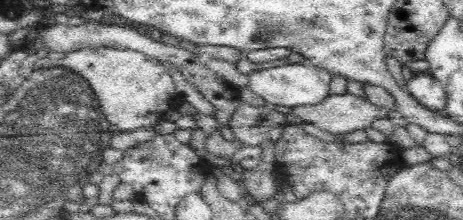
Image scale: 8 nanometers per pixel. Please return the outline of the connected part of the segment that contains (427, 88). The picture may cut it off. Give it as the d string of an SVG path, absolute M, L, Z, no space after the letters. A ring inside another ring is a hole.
M428 72L414 73L411 80L406 82L407 92L425 108L434 111L444 111L447 97L442 84Z

